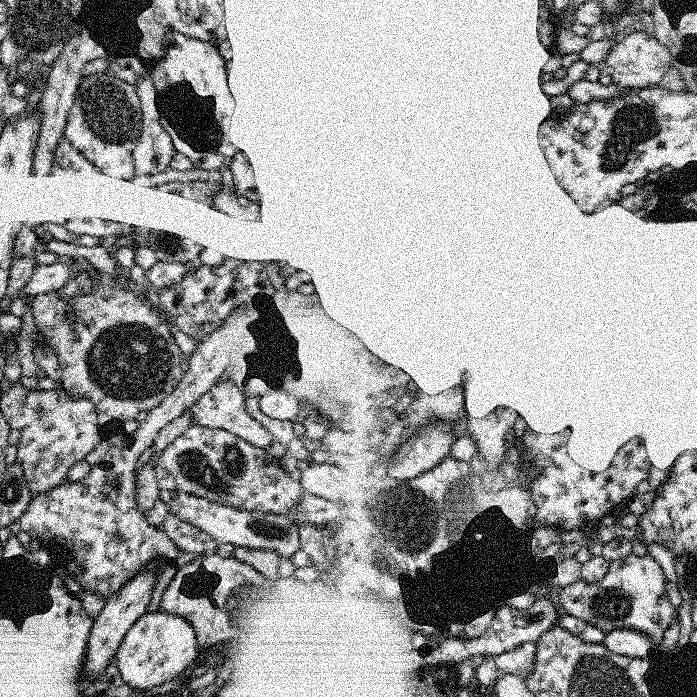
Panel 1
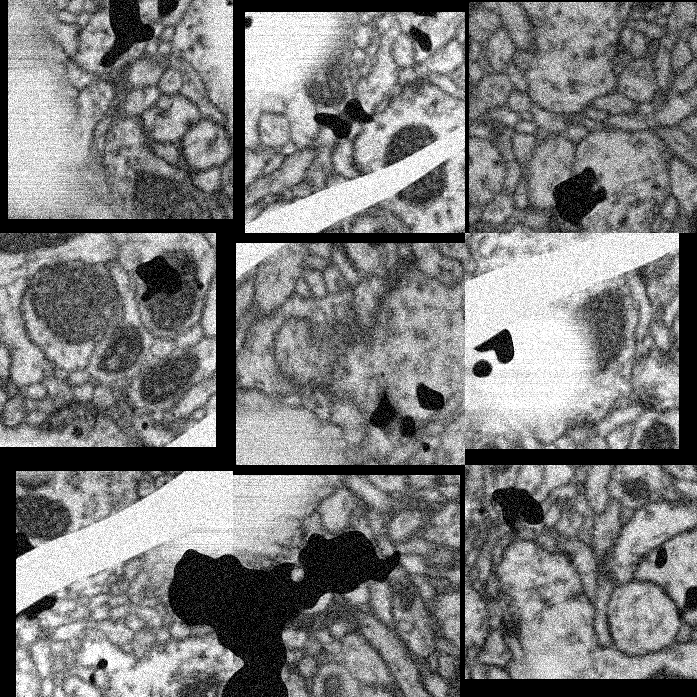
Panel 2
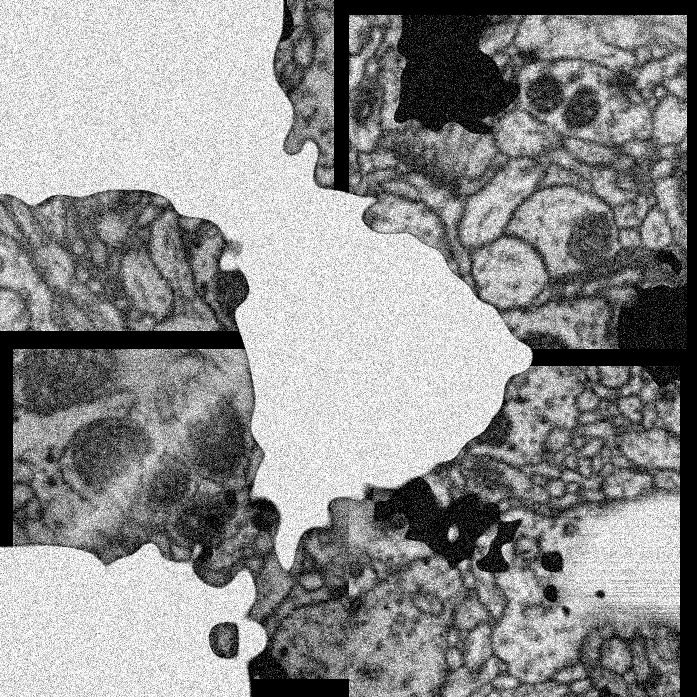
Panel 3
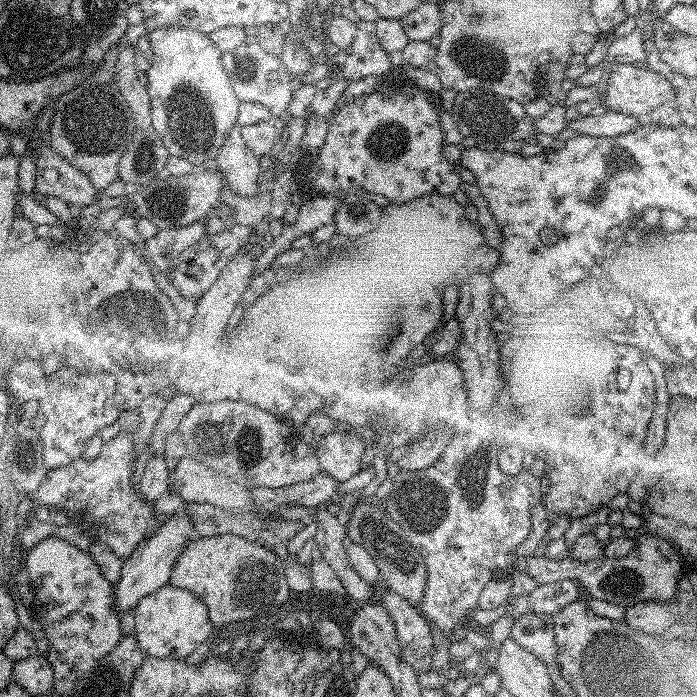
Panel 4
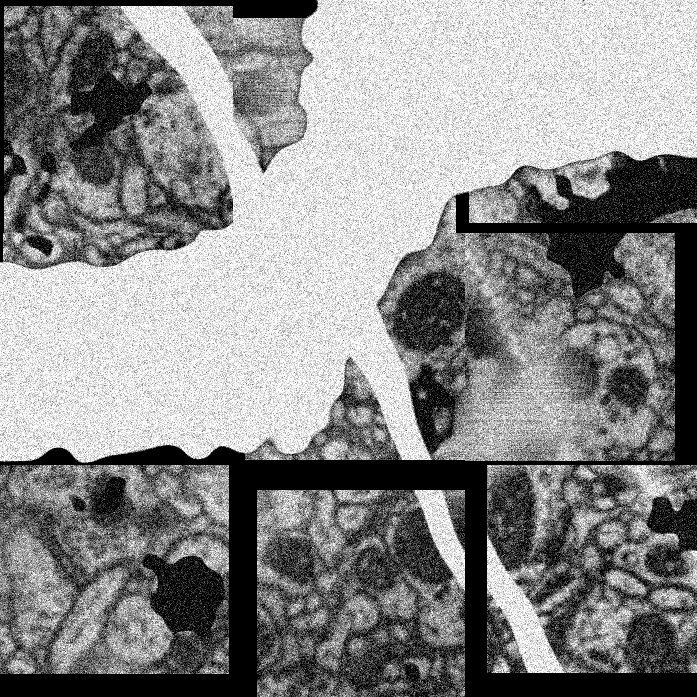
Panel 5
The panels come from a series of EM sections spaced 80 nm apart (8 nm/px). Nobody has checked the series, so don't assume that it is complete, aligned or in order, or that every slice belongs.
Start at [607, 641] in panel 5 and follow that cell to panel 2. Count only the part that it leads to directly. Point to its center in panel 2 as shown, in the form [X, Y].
[160, 204]

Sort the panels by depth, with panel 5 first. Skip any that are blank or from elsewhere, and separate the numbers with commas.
5, 1, 4, 3, 2

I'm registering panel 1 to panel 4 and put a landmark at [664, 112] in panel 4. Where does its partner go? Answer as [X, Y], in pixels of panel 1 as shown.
[678, 82]

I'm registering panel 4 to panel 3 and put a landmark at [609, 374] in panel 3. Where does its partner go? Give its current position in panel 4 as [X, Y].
[611, 13]

